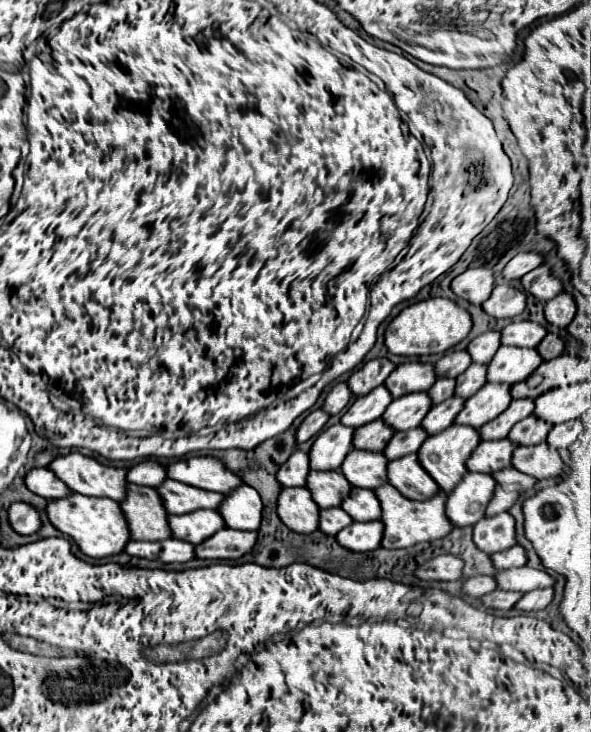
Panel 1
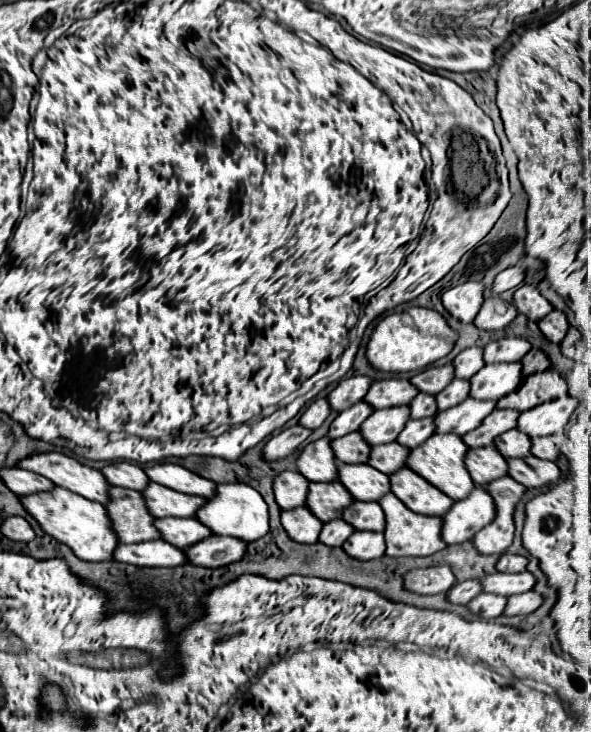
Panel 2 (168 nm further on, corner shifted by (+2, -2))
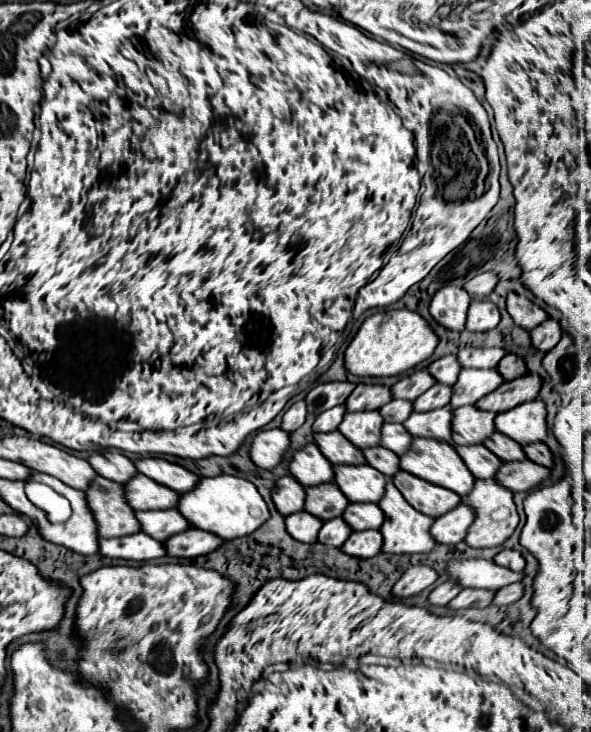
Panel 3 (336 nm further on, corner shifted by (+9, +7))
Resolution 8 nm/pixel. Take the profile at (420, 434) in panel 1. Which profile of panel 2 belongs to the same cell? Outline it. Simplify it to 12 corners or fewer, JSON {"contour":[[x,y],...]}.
{"contour":[[399,442],[371,448],[369,464],[383,474],[405,466],[409,450]]}

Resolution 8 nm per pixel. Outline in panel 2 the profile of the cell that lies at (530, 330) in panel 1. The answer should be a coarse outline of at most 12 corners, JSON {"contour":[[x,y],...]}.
{"contour":[[501,338],[483,348],[487,364],[515,362],[531,350],[525,338]]}

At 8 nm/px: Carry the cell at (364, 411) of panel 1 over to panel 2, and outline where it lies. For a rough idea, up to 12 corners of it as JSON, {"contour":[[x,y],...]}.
{"contour":[[365,400],[333,420],[327,436],[335,440],[361,428],[371,414]]}

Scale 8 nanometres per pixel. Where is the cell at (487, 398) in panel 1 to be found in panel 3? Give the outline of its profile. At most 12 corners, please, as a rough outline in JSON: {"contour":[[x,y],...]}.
{"contour":[[452,407],[412,413],[412,437],[450,441]]}

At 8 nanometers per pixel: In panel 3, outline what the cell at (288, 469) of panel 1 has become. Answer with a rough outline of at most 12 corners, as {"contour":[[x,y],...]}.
{"contour":[[290,475],[280,477],[274,491],[278,513],[302,511],[304,487]]}

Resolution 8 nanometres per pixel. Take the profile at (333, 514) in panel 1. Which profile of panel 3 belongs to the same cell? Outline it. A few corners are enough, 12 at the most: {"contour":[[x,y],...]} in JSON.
{"contour":[[342,517],[322,525],[318,543],[342,547],[352,529]]}

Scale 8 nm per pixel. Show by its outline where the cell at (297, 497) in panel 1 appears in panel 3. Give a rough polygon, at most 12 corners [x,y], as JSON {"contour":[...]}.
{"contour":[[310,513],[286,517],[288,533],[300,543],[316,543],[322,521]]}

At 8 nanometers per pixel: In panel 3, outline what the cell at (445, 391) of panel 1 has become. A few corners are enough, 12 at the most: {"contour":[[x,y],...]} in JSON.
{"contour":[[394,399],[380,409],[384,421],[404,423],[412,401]]}

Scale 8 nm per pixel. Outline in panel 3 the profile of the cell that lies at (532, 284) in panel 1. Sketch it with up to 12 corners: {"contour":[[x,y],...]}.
{"contour":[[516,293],[506,305],[514,323],[526,331],[548,319],[538,305]]}

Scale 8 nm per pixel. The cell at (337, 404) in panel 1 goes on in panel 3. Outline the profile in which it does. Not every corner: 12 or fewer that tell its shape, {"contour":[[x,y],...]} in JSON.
{"contour":[[292,403],[284,411],[280,429],[292,433],[306,419],[306,403]]}

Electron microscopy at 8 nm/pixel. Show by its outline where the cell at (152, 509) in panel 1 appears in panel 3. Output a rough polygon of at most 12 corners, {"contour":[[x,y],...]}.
{"contour":[[96,475],[86,501],[98,537],[140,531],[120,483]]}

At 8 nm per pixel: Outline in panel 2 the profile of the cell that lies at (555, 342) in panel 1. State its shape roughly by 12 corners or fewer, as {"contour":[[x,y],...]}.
{"contour":[[529,350],[523,376],[543,372],[551,366],[543,350]]}

